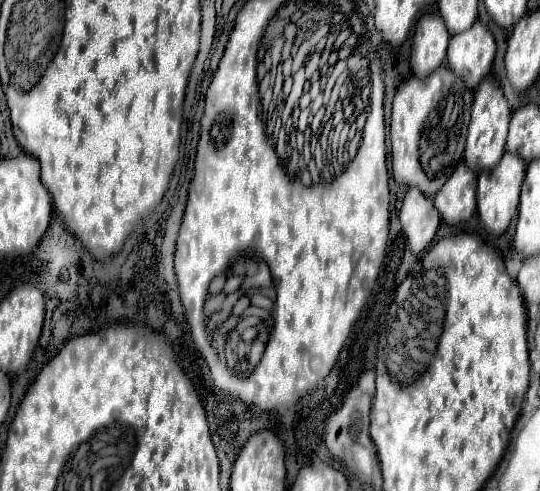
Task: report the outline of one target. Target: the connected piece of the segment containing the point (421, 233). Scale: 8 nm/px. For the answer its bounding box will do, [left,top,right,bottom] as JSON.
[399,187,441,255]

